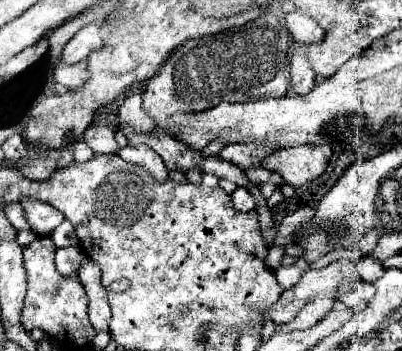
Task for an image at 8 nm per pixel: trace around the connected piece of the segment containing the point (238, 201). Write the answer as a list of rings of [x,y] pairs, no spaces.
[[[237,188],[231,196],[231,202],[233,202],[233,208],[239,210],[239,212],[251,212],[255,210],[255,202],[251,198],[251,194],[245,190],[245,188]]]

